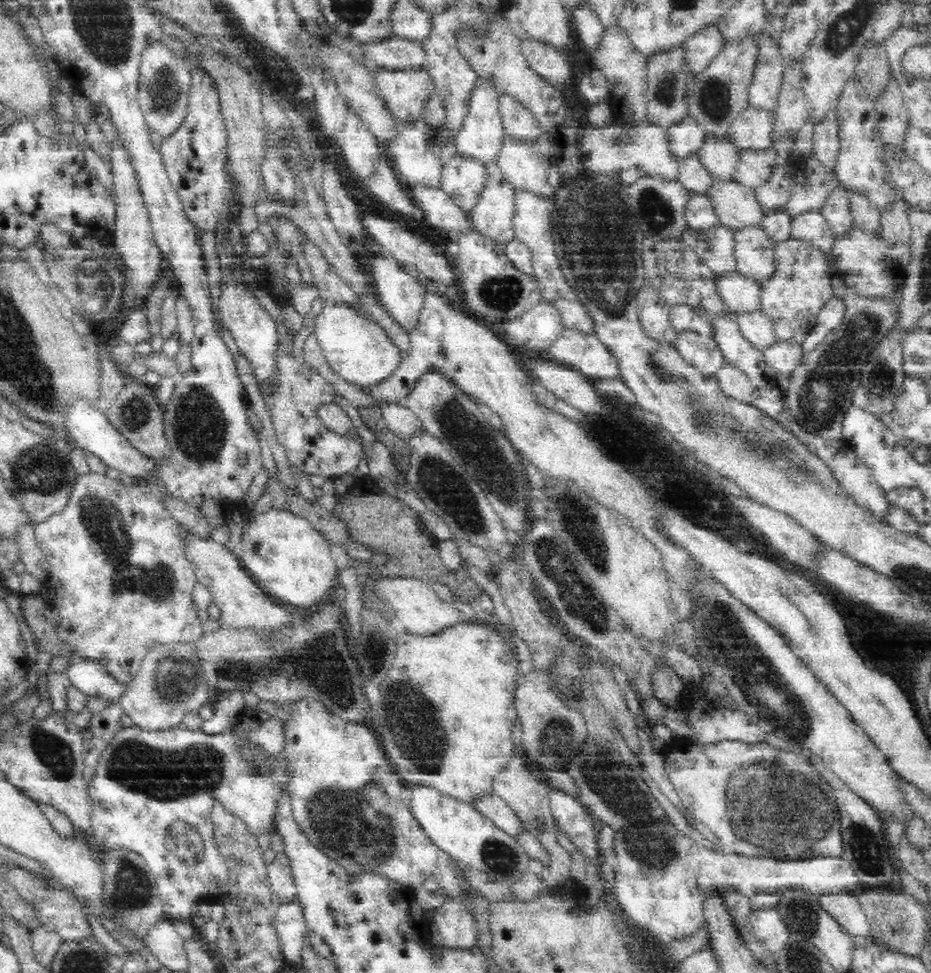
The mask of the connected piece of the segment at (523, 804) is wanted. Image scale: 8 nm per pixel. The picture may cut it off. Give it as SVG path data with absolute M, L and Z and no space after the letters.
M514 755L508 761L505 769L498 773L495 781L495 790L495 794L506 801L522 819L526 830L537 837L539 842L548 849L548 853L552 855L552 859L554 859L552 868L543 868L543 872L540 875L541 878L544 878L546 883L550 883L553 886L564 882L564 878L568 876L569 865L572 864L572 860L576 860L576 854L570 852L568 848L564 848L556 840L556 828L554 828L551 810L549 809L550 788L544 786L544 783L538 780L537 776L524 766L522 755Z

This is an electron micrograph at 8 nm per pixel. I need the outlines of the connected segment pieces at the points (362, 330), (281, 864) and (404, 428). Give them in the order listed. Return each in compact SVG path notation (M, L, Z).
M344 306L322 307L315 319L314 332L331 371L359 388L369 387L387 377L399 363L400 351L385 331Z
M274 851L274 858L270 860L270 864L265 865L265 875L271 892L276 892L282 902L295 899L295 887L291 879L290 864L282 851Z
M404 402L379 404L379 413L385 425L403 442L420 427L420 421Z

